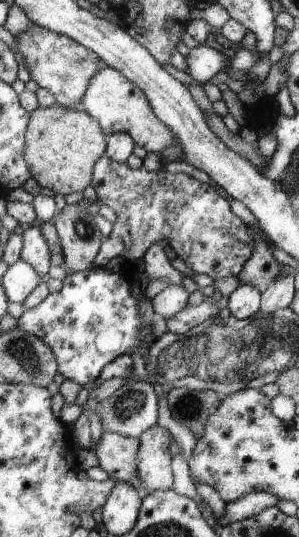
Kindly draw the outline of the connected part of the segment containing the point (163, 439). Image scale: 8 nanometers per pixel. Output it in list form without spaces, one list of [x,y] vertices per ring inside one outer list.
[[[156,424],[138,439],[140,451],[136,456],[136,474],[140,475],[143,483],[143,494],[171,490],[173,485],[171,455],[169,455],[171,433],[165,427]]]

